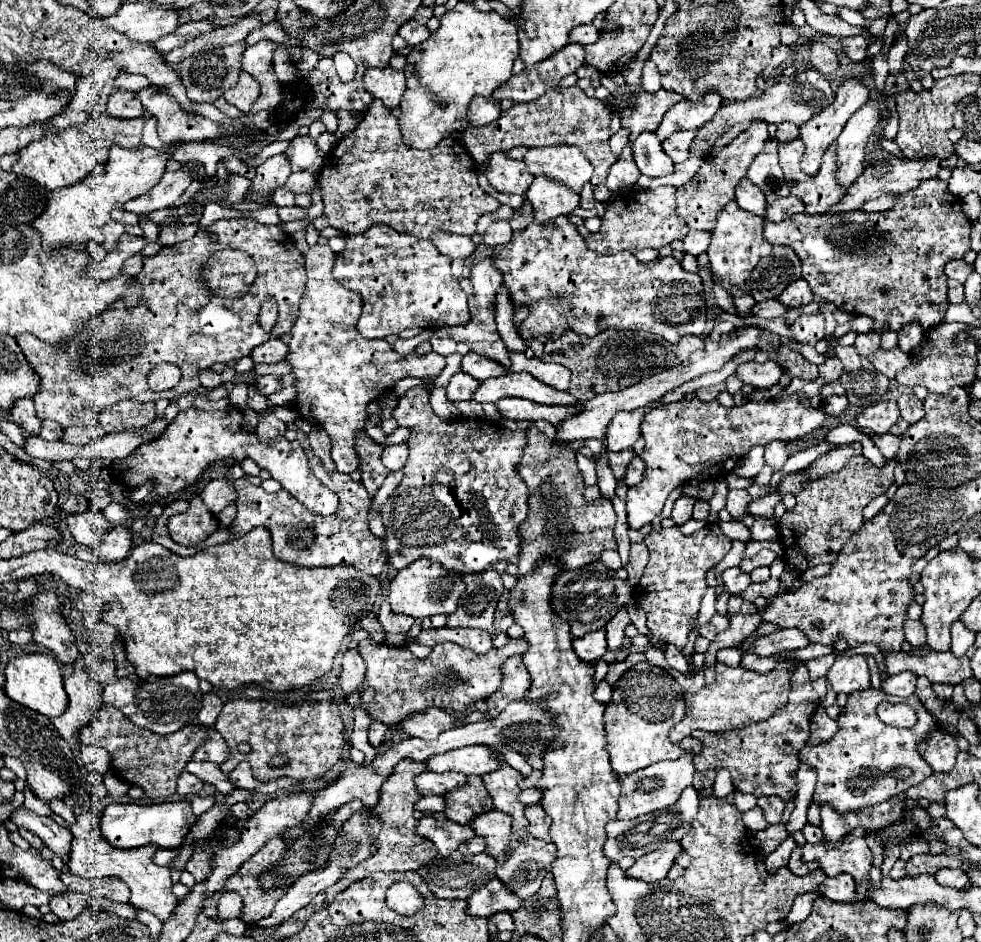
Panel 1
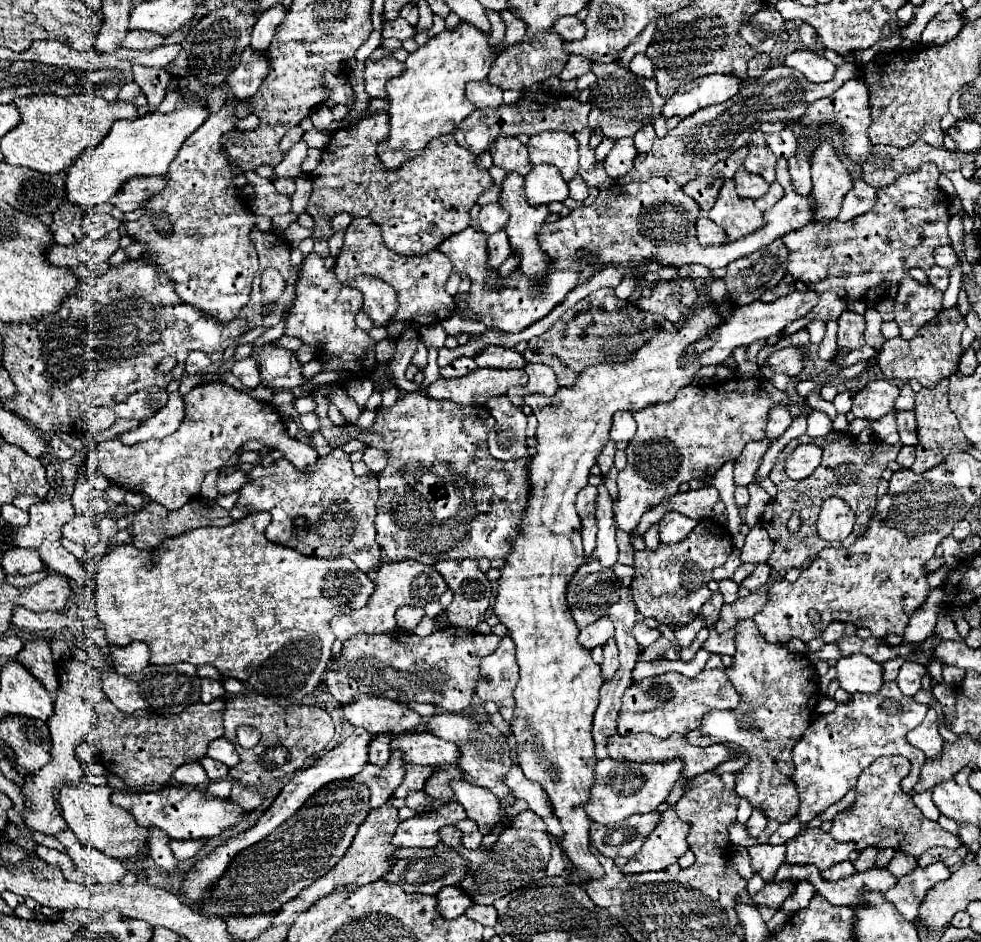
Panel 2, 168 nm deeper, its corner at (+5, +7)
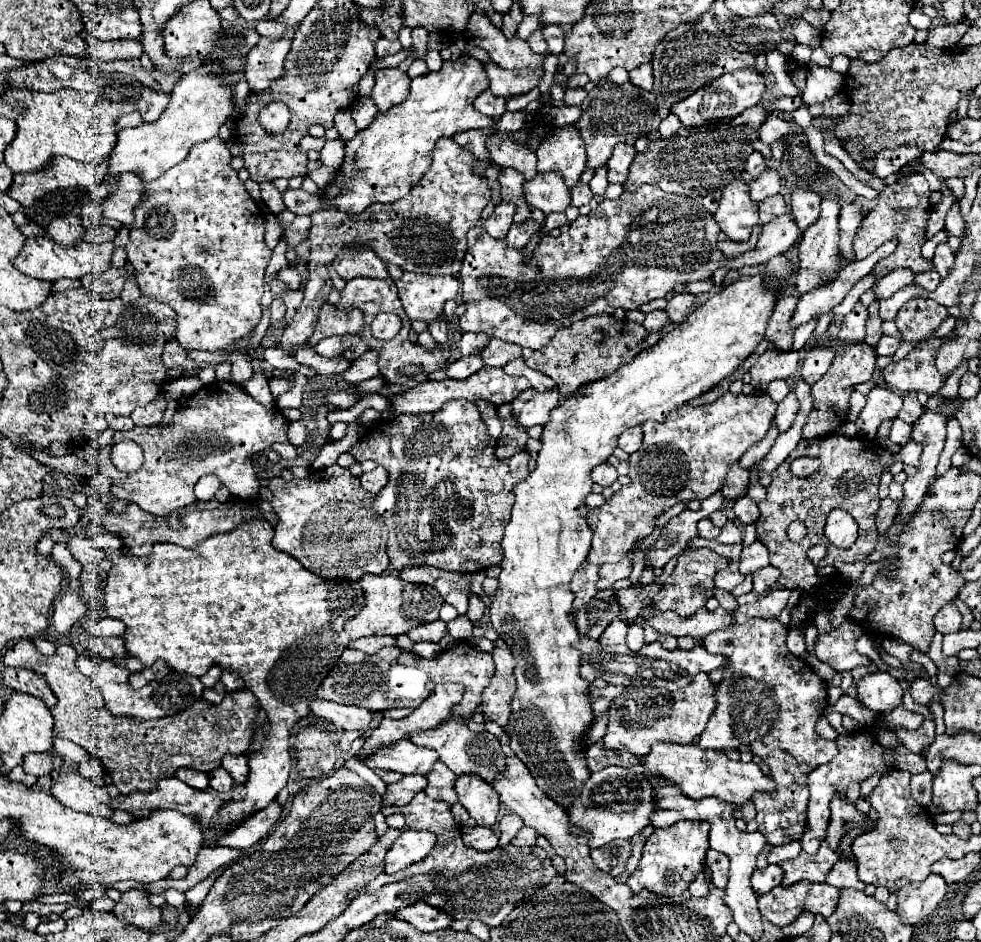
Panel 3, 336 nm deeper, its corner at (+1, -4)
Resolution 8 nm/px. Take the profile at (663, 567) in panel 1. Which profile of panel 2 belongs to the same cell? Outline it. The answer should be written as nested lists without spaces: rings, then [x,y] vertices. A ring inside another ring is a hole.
[[[715,519],[699,521],[697,527],[685,537],[685,541],[677,541],[673,545],[657,545],[657,549],[641,549],[635,551],[635,575],[631,583],[633,599],[637,611],[643,617],[653,617],[659,623],[669,625],[671,629],[677,625],[687,625],[701,611],[701,605],[711,597],[707,583],[711,581],[711,573],[715,567],[723,565],[733,551],[733,541],[725,525]]]

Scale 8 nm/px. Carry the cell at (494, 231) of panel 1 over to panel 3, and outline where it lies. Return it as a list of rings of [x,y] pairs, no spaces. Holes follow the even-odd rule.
[[[499,202],[495,206],[495,212],[485,222],[485,230],[489,232],[489,236],[493,236],[493,238],[505,238],[505,232],[513,224],[513,214],[515,214],[515,204]]]

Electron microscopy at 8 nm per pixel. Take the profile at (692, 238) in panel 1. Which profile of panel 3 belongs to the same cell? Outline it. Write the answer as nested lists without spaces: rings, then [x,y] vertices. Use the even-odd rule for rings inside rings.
[[[757,224],[757,228],[753,228],[751,238],[749,238],[747,242],[733,242],[733,240],[729,240],[729,238],[721,238],[717,246],[721,248],[721,252],[723,252],[727,258],[735,258],[735,256],[739,256],[739,254],[745,254],[747,250],[753,250],[755,244],[757,244],[759,234],[761,234],[761,224]]]

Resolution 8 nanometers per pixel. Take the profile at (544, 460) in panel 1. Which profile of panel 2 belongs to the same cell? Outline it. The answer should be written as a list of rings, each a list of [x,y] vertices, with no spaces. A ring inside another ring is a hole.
[[[505,395],[493,397],[487,403],[491,415],[495,417],[495,427],[489,431],[489,451],[501,461],[525,461],[529,465],[531,455],[527,453],[527,415],[509,403]]]

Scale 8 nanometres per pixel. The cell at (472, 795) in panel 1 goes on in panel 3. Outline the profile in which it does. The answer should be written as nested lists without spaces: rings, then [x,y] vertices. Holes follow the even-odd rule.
[[[437,760],[437,764],[431,768],[431,772],[425,778],[427,778],[427,786],[423,792],[427,796],[431,796],[435,800],[443,800],[447,804],[457,802],[457,792],[453,788],[457,776],[441,760]]]

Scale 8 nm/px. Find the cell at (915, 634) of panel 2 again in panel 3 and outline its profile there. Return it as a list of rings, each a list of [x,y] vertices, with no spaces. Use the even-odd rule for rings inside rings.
[[[951,604],[943,606],[943,608],[939,610],[939,614],[935,616],[935,628],[937,628],[937,632],[941,632],[941,634],[961,632],[961,622],[963,622],[963,618],[961,618],[959,610],[953,608]]]

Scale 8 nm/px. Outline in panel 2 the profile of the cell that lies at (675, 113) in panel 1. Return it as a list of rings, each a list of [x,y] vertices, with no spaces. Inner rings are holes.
[[[707,75],[707,77],[693,79],[693,81],[689,81],[679,93],[675,93],[675,95],[665,103],[661,115],[663,115],[665,119],[669,119],[669,117],[673,117],[673,115],[677,115],[677,117],[689,117],[691,113],[695,113],[695,111],[701,109],[701,107],[709,107],[709,105],[723,103],[723,101],[731,99],[733,95],[739,93],[739,87],[741,87],[741,83],[739,83],[739,79],[733,77],[733,75]]]

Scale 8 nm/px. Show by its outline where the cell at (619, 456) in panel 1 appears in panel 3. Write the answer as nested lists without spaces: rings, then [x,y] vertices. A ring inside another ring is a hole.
[[[605,462],[605,464],[599,464],[593,468],[591,478],[593,478],[593,482],[597,482],[601,486],[611,486],[617,480],[617,470]]]

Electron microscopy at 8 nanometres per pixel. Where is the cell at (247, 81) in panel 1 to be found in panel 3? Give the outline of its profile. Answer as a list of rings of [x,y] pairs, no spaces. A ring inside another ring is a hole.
[[[301,22],[291,24],[281,38],[259,38],[259,42],[247,54],[245,78],[249,80],[249,88],[253,92],[263,92],[277,78],[283,76],[283,62],[291,48],[293,34],[297,32]]]

